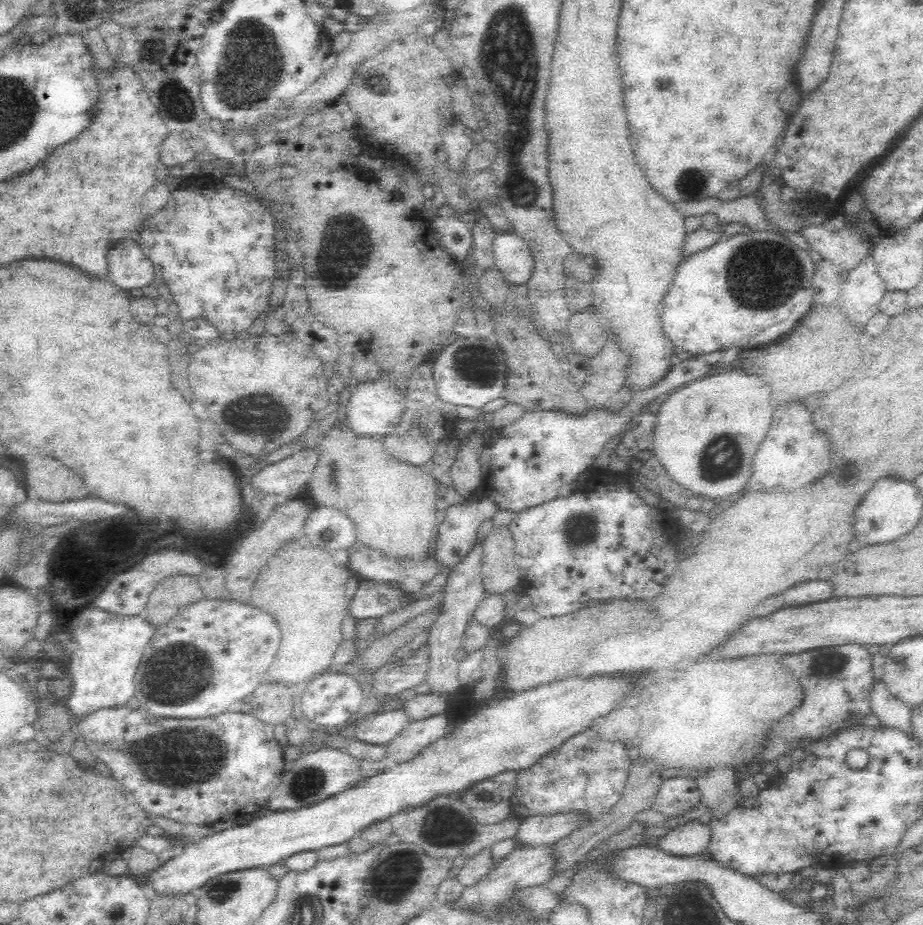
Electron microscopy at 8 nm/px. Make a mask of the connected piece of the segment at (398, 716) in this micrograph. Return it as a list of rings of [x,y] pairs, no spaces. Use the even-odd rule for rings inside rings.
[[[402,708],[384,712],[359,716],[349,724],[352,726],[352,735],[362,742],[373,745],[385,745],[392,740],[400,730],[404,729],[411,721],[406,717]]]

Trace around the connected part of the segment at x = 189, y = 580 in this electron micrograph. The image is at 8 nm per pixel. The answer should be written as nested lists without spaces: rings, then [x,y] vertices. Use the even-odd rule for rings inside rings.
[[[178,576],[178,578],[166,578],[164,582],[154,588],[154,592],[146,606],[146,620],[152,626],[160,626],[172,618],[178,608],[202,600],[198,580],[193,576]]]

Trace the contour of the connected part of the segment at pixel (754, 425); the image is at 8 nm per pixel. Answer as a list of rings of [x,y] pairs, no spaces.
[[[722,372],[698,380],[670,394],[660,406],[653,436],[654,454],[668,476],[697,499],[721,500],[742,490],[752,474],[750,444],[756,436],[758,450],[772,424],[772,408],[762,406],[766,406],[766,390],[748,374]]]

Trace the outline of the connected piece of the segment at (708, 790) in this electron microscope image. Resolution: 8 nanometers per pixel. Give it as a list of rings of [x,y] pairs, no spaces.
[[[715,766],[700,772],[694,779],[701,792],[701,802],[715,810],[715,818],[724,816],[737,806],[738,798],[734,800],[733,766]]]

